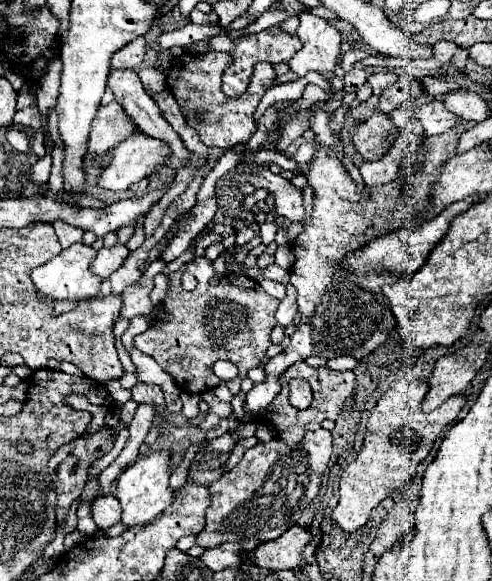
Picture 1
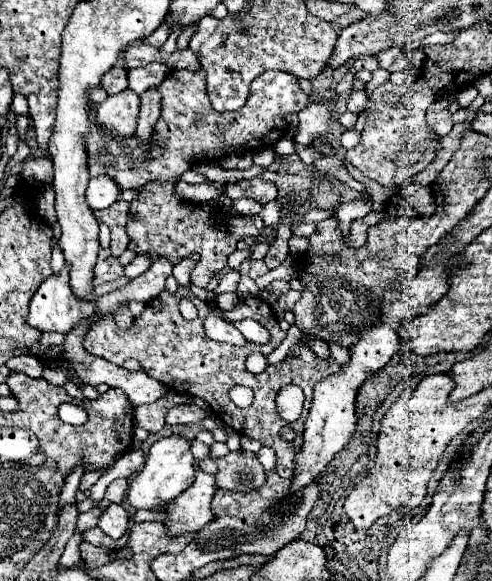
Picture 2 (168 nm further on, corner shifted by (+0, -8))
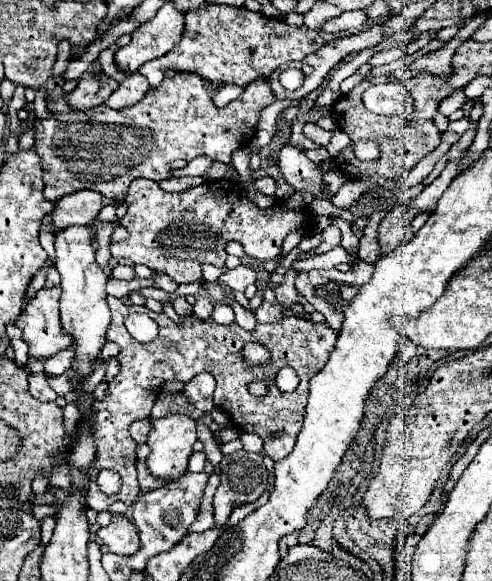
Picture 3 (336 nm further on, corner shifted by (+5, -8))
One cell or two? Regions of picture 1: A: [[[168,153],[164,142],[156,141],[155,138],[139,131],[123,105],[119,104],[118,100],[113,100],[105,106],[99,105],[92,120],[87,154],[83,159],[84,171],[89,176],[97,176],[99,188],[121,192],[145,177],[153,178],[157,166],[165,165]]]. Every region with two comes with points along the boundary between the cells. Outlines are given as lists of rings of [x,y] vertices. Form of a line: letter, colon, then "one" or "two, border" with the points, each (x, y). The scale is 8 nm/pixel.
A: two, border (136, 127), (114, 149), (112, 158), (97, 177)

